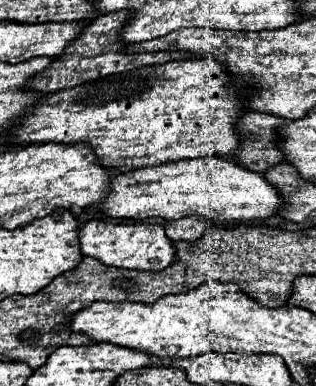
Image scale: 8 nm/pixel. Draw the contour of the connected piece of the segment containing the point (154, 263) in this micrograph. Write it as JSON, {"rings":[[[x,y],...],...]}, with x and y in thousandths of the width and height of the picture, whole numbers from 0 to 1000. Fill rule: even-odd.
{"rings":[[[278,570],[247,596],[253,648],[266,663],[304,668],[335,689],[367,694],[424,694],[424,699],[519,699],[551,674],[544,627],[525,617],[506,580],[354,580],[329,570]]]}

